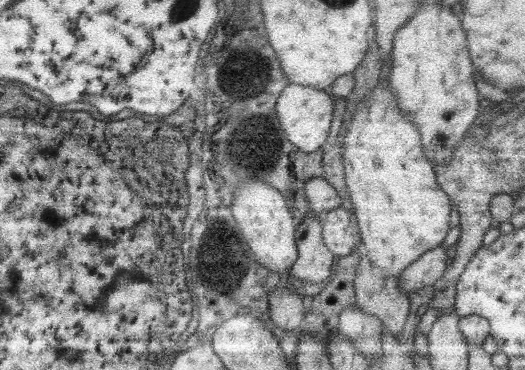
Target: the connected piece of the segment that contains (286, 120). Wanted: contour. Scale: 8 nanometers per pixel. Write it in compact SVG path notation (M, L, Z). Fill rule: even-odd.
M288 83L282 88L280 96L276 98L274 114L281 126L282 133L292 146L302 150L302 152L309 153L324 144L332 119L333 99L323 90L316 90L309 86Z

